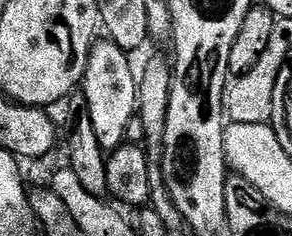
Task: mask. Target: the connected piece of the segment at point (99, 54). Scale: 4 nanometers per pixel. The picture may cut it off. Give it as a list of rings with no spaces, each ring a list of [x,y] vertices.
[[[103,37],[91,48],[81,82],[81,94],[87,98],[89,117],[93,117],[93,129],[97,129],[97,141],[101,141],[104,153],[115,151],[128,138],[127,126],[137,115],[137,71],[131,68],[128,52]]]

